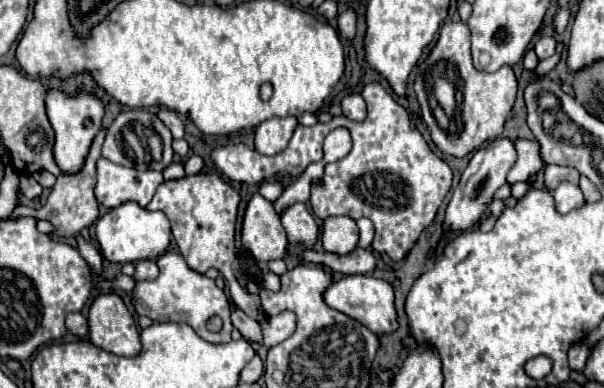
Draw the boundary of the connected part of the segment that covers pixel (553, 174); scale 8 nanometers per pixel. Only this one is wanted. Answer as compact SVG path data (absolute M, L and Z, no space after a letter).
M547 165L545 167L545 187L555 189L561 181L579 183L579 173L573 167L559 167L559 165Z

